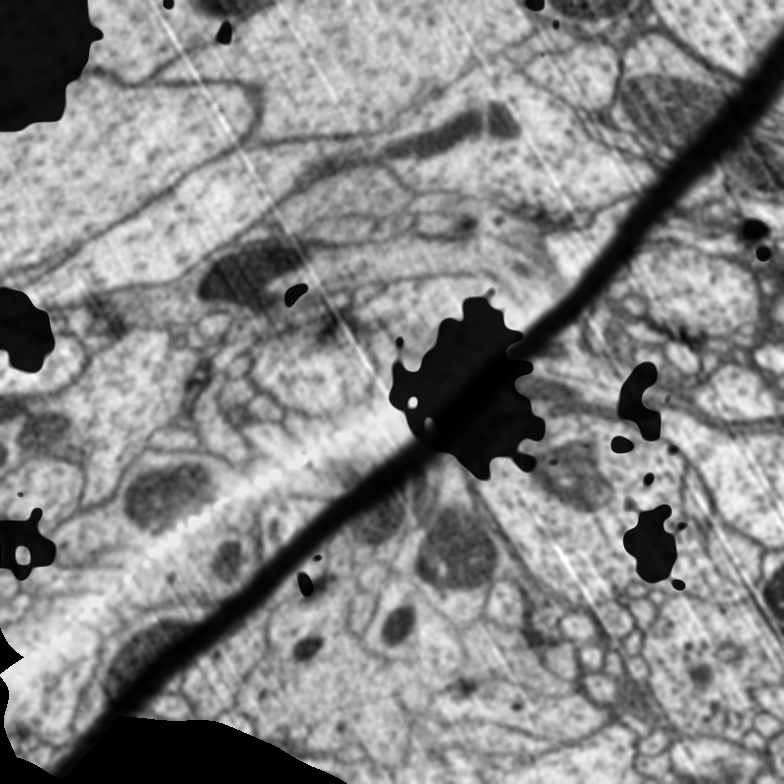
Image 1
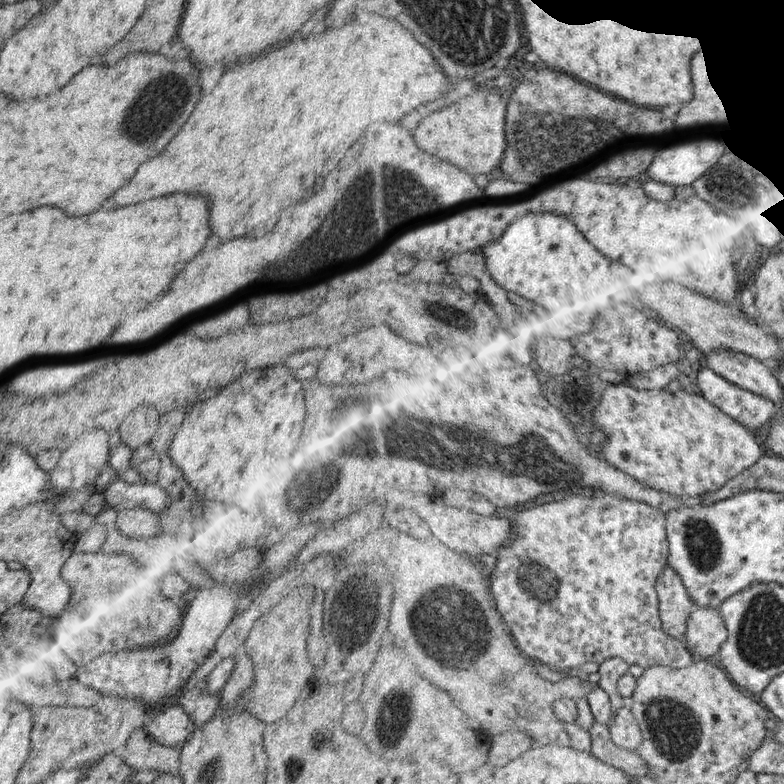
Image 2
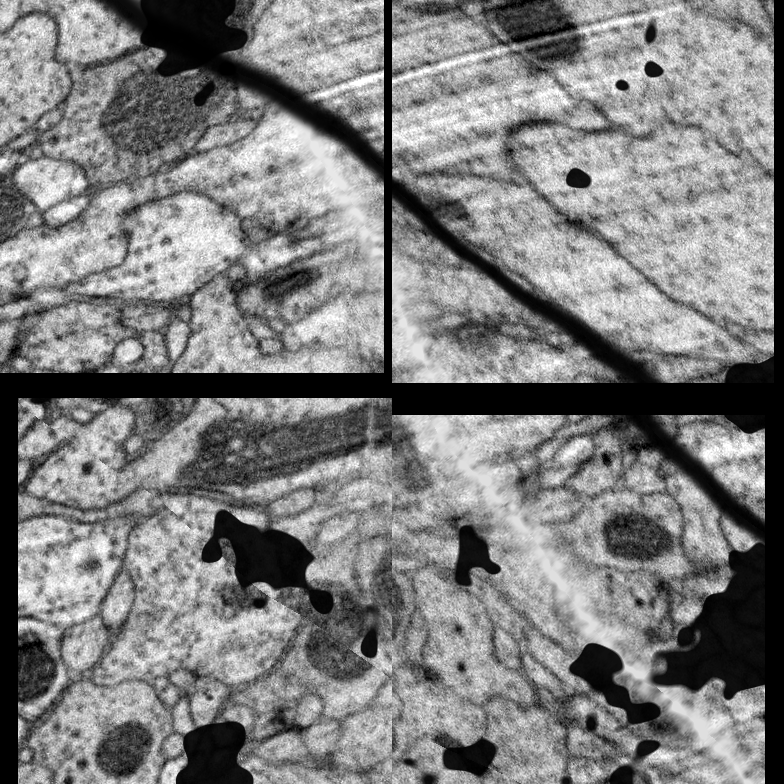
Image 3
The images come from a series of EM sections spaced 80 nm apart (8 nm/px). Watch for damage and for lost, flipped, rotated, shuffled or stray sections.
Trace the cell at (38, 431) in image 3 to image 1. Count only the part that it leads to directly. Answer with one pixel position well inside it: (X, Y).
(783, 359)

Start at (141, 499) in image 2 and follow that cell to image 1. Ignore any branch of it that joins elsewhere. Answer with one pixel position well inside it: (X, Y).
(271, 441)

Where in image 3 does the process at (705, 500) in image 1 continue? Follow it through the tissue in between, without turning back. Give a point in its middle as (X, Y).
(115, 611)

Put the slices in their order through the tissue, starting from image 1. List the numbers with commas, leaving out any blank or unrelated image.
1, 3, 2

